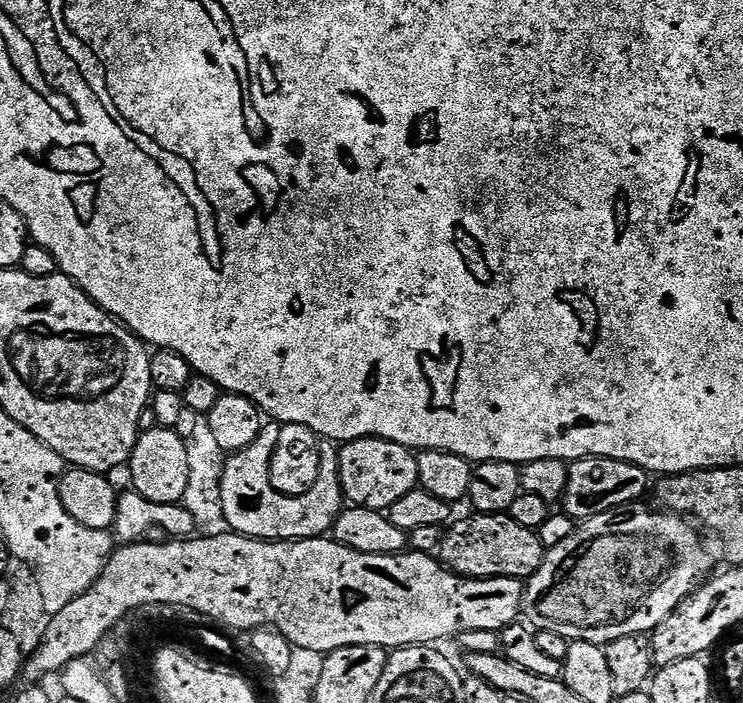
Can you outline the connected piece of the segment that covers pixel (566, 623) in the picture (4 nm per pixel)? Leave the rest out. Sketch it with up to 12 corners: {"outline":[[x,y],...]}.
{"outline":[[683,515],[591,516],[547,549],[526,620],[607,646],[712,572]]}

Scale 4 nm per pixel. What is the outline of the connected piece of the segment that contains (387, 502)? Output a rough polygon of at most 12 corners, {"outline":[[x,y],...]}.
{"outline":[[367,436],[339,449],[349,505],[387,513],[420,483],[417,453]]}

